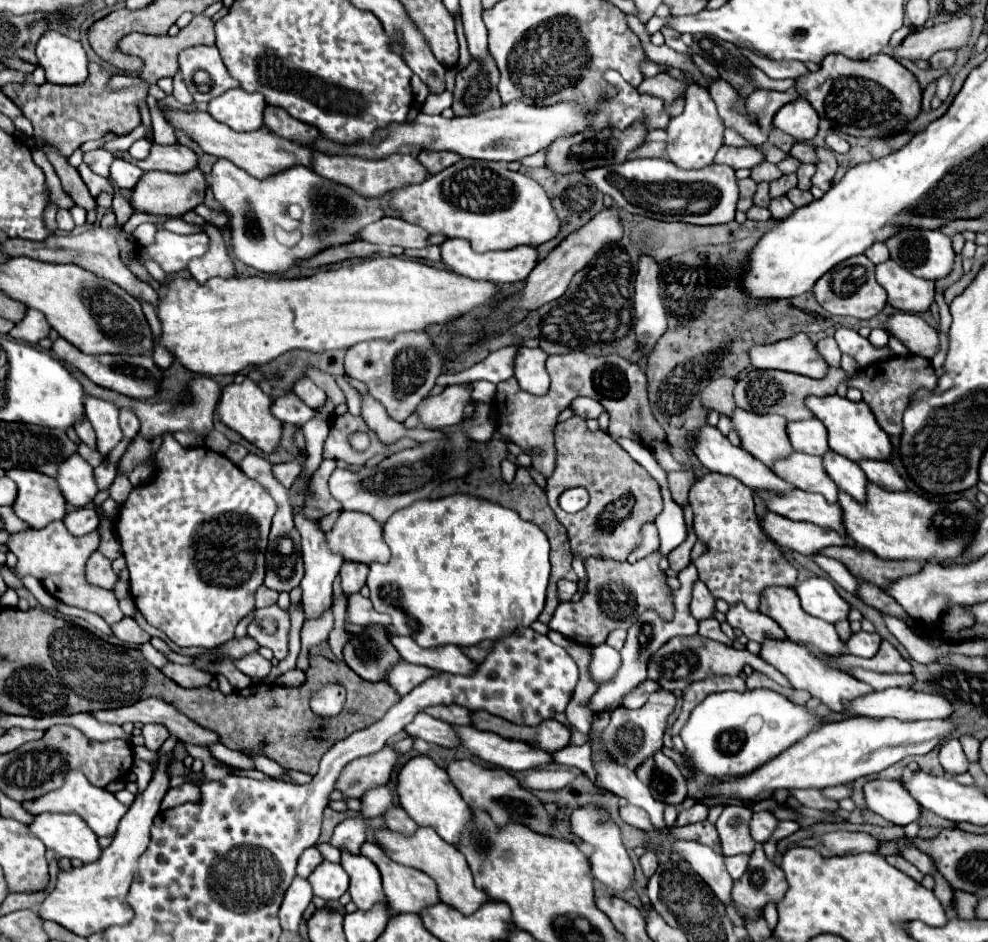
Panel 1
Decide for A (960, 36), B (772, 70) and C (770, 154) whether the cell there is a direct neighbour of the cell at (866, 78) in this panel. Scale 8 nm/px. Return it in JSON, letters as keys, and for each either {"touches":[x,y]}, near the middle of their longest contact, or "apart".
{"A":{"touches":[891,54]},"B":{"touches":[802,75]},"C":"apart"}

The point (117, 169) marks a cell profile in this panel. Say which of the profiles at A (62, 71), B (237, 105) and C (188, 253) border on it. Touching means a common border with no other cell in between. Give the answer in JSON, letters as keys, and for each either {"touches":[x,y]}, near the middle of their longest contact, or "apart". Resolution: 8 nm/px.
{"A":"apart","B":"apart","C":"apart"}

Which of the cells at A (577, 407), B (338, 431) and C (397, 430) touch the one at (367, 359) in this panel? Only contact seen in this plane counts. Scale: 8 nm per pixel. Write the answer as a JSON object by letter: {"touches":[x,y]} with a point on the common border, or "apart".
{"A":"apart","B":"apart","C":{"touches":[384,408]}}

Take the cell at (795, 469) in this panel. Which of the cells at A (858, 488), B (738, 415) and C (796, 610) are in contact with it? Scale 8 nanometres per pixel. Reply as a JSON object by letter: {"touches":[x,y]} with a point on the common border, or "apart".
{"A":{"touches":[828,475]},"B":{"touches":[781,457]},"C":"apart"}

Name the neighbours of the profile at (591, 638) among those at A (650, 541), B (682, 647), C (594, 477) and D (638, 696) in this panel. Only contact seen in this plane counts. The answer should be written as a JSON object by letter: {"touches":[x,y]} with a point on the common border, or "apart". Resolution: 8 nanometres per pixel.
{"A":{"touches":[641,558]},"B":"apart","C":{"touches":[605,558]},"D":"apart"}

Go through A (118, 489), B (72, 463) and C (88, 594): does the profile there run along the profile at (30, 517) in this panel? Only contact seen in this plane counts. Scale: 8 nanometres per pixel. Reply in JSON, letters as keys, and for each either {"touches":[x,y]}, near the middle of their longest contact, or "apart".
{"A":"apart","B":{"touches":[59,490]},"C":{"touches":[46,525]}}

